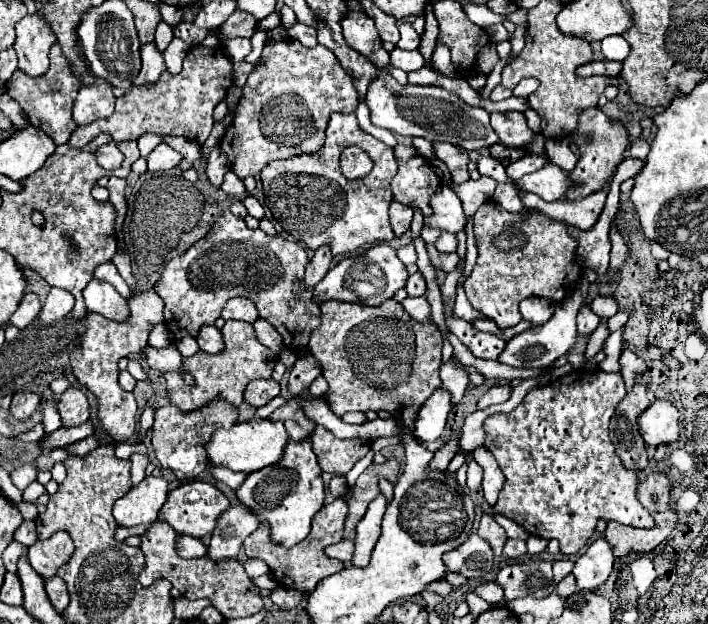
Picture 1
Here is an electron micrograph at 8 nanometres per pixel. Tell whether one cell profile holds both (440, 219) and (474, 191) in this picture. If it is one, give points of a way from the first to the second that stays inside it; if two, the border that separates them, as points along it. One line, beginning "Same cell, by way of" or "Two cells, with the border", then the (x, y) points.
Two cells, with the border (453, 188), (454, 192), (458, 195), (458, 198), (460, 198), (460, 200), (462, 201), (464, 212), (468, 217)

